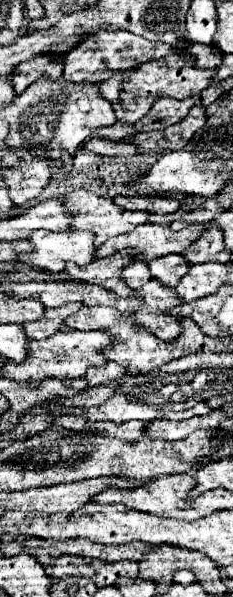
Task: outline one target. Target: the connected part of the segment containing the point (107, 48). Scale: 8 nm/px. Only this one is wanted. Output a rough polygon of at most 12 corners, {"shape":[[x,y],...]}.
{"shape":[[99,28],[65,56],[67,82],[97,82],[173,46]]}

